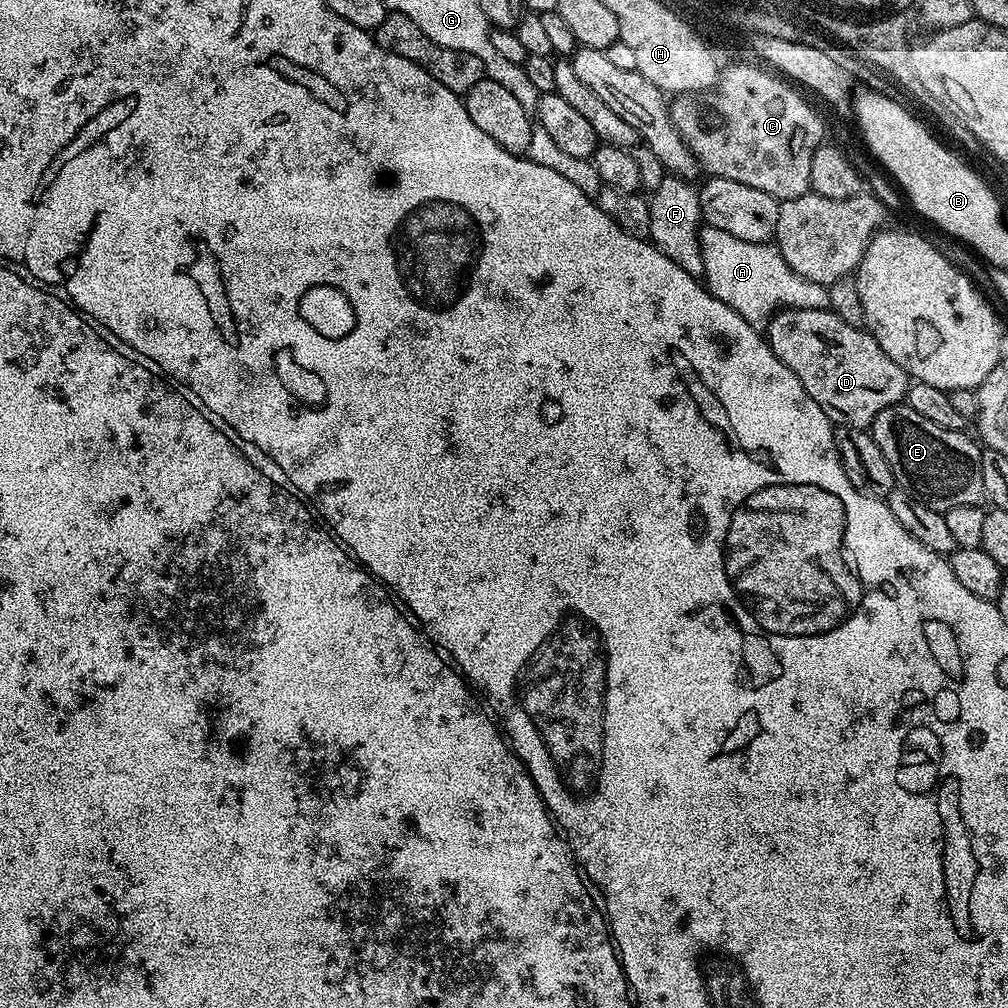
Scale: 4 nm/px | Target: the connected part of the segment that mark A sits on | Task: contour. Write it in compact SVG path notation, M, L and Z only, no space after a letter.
M707 226L699 230L699 243L704 263L702 280L708 291L753 326L771 321L775 313L787 308L828 308L827 287L794 274L775 243L746 242L734 238L734 234L726 234L726 230Z

